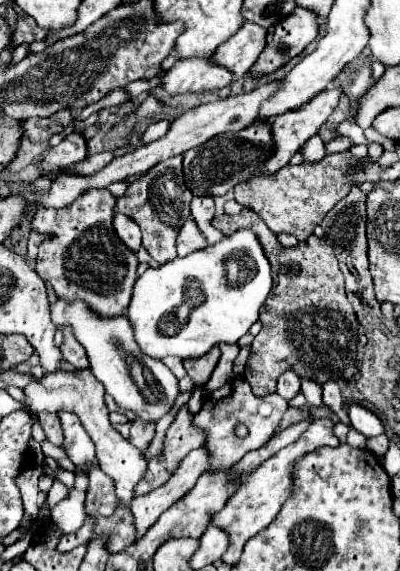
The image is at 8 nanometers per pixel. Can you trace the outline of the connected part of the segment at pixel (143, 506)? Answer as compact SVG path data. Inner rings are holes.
M201 446L189 452L185 460L181 460L181 466L177 466L173 476L163 486L133 500L131 514L137 532L135 542L147 532L147 528L151 528L157 522L157 516L161 516L161 512L171 508L181 496L185 496L193 488L193 484L205 472L207 466L209 466L209 456L207 450Z

